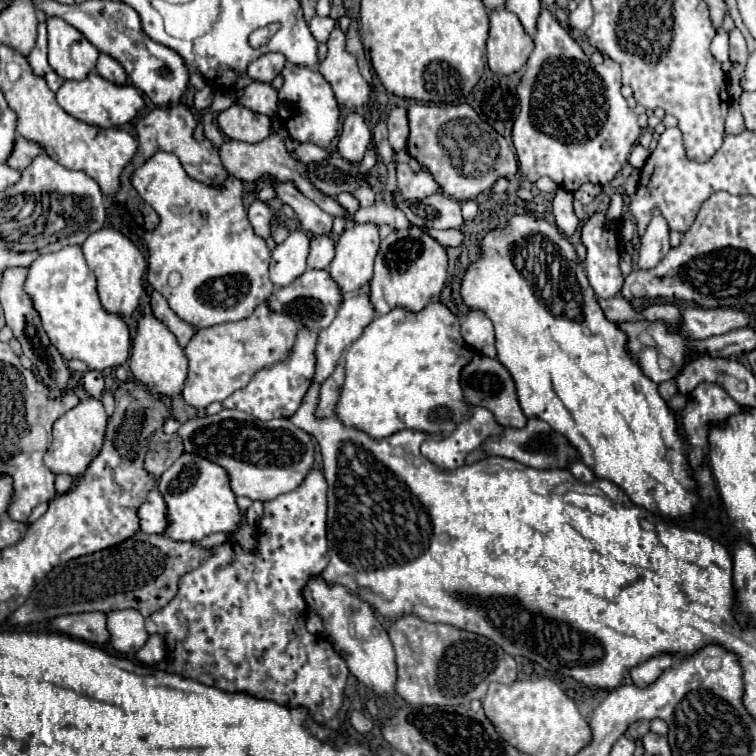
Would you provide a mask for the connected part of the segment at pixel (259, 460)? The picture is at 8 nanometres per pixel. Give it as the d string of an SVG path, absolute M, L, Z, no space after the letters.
M222 410L214 416L184 422L178 436L184 442L184 452L194 452L220 464L228 472L232 492L250 500L266 502L298 488L314 464L314 444L310 436L288 418L262 422L240 410Z

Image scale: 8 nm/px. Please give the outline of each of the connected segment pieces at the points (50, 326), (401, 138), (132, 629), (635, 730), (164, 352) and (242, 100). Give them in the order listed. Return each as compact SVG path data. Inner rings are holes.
M72 244L54 254L38 256L28 268L24 292L28 292L32 306L40 316L42 328L64 360L84 360L90 370L98 372L120 366L128 360L128 326L120 314L108 314L102 308L96 292L96 278L88 268L80 246Z
M394 108L388 114L388 142L394 150L402 150L406 146L408 140L408 118L406 118L406 110L404 108Z
M124 608L120 612L106 614L106 628L108 628L108 644L122 656L132 658L148 640L148 632L144 630L144 618L134 608Z
M640 720L640 722L634 722L634 724L628 726L626 736L628 736L630 740L640 740L640 738L644 738L648 732L650 732L650 720Z
M144 314L138 322L138 332L132 340L132 356L130 356L130 370L134 378L142 384L148 386L152 394L174 398L180 396L188 372L188 360L184 356L184 350L178 346L176 338L172 332L156 320L152 314Z
M252 82L244 88L244 94L236 100L240 106L256 112L256 114L266 114L274 116L276 114L276 102L278 102L278 92L270 84L262 82Z

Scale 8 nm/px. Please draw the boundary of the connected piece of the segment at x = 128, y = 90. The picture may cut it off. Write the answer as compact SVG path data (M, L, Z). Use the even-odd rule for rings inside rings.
M92 72L82 82L66 80L60 86L60 90L56 92L56 100L64 108L64 112L74 116L76 120L80 120L84 124L98 126L98 128L118 128L118 126L124 126L124 124L132 122L136 118L136 114L144 108L144 100L142 100L142 96L138 94L138 90L132 84L116 86L116 84L104 80L102 76L98 76L96 72Z

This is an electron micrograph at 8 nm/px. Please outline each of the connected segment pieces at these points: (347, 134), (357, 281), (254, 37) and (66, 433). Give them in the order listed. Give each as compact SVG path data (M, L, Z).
M350 114L344 120L342 134L338 138L338 152L348 162L360 162L370 146L370 128L360 114Z
M352 224L348 230L344 230L336 242L336 256L328 270L330 276L340 284L342 294L354 292L370 282L378 248L378 226Z
M268 24L268 26L264 26L264 28L254 30L254 32L250 34L250 38L248 38L248 44L250 44L252 48L258 48L258 46L268 44L268 40L274 36L274 32L276 32L278 28L280 28L280 24Z
M86 398L76 408L68 410L56 424L52 432L52 444L44 454L44 464L54 474L68 474L72 478L78 478L86 472L88 464L100 454L102 442L106 434L106 412L100 400Z

